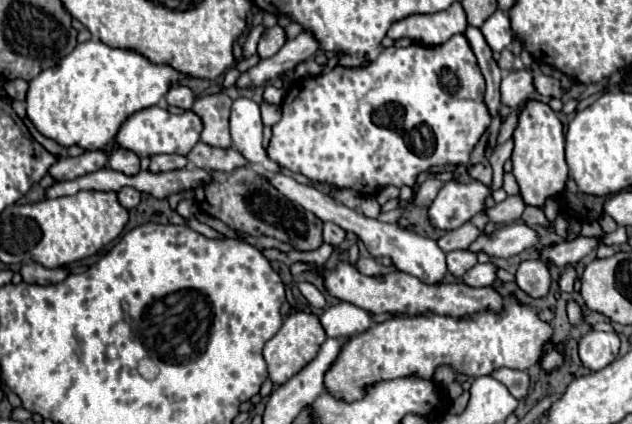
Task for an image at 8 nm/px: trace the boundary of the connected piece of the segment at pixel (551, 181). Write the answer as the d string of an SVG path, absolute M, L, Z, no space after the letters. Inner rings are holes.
M528 99L522 103L518 113L518 123L512 133L514 149L512 149L512 175L520 185L520 193L526 205L544 207L544 201L566 187L568 167L564 161L564 129L558 115L542 101Z

